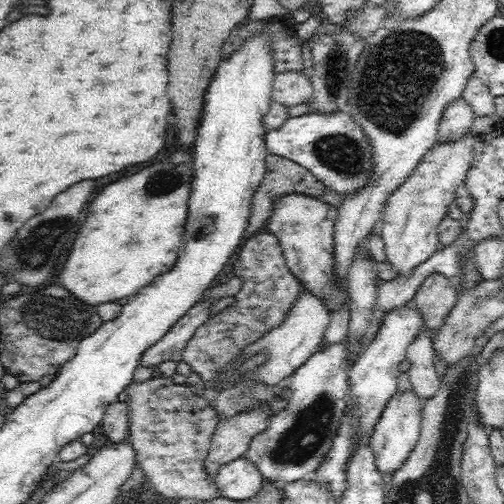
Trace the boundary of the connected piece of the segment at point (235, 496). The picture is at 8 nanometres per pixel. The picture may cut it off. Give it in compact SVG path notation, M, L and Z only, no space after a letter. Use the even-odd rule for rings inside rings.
M246 457L237 458L221 466L214 479L220 489L220 496L235 501L248 500L265 486L262 473Z

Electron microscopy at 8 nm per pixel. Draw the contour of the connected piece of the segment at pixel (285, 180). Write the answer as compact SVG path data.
M270 153L265 160L267 170L265 178L262 180L261 186L256 188L254 196L252 196L252 214L250 214L250 222L242 234L243 238L249 239L250 236L256 234L259 228L266 224L266 220L270 218L273 209L273 202L282 195L288 193L304 193L312 197L322 196L327 192L326 186L323 186L309 171L299 166L297 162Z

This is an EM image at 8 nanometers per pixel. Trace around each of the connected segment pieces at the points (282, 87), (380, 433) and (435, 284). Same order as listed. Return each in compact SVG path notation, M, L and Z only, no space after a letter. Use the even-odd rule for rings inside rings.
M308 71L278 72L273 83L273 100L288 108L309 102L312 98L313 86Z
M396 392L388 400L382 416L378 418L378 422L374 426L374 432L369 441L369 445L374 453L375 465L381 473L396 472L406 462L408 454L414 450L414 446L418 442L421 433L422 410L423 400L414 392Z
M434 272L420 284L413 306L420 311L423 326L438 330L456 304L459 292L454 280Z

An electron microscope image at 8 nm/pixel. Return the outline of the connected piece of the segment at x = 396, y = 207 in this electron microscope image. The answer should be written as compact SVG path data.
M468 132L454 143L438 143L420 161L414 173L386 200L378 231L385 243L388 265L399 276L408 274L438 251L439 224L456 198L458 187L465 184L474 156L476 136Z

